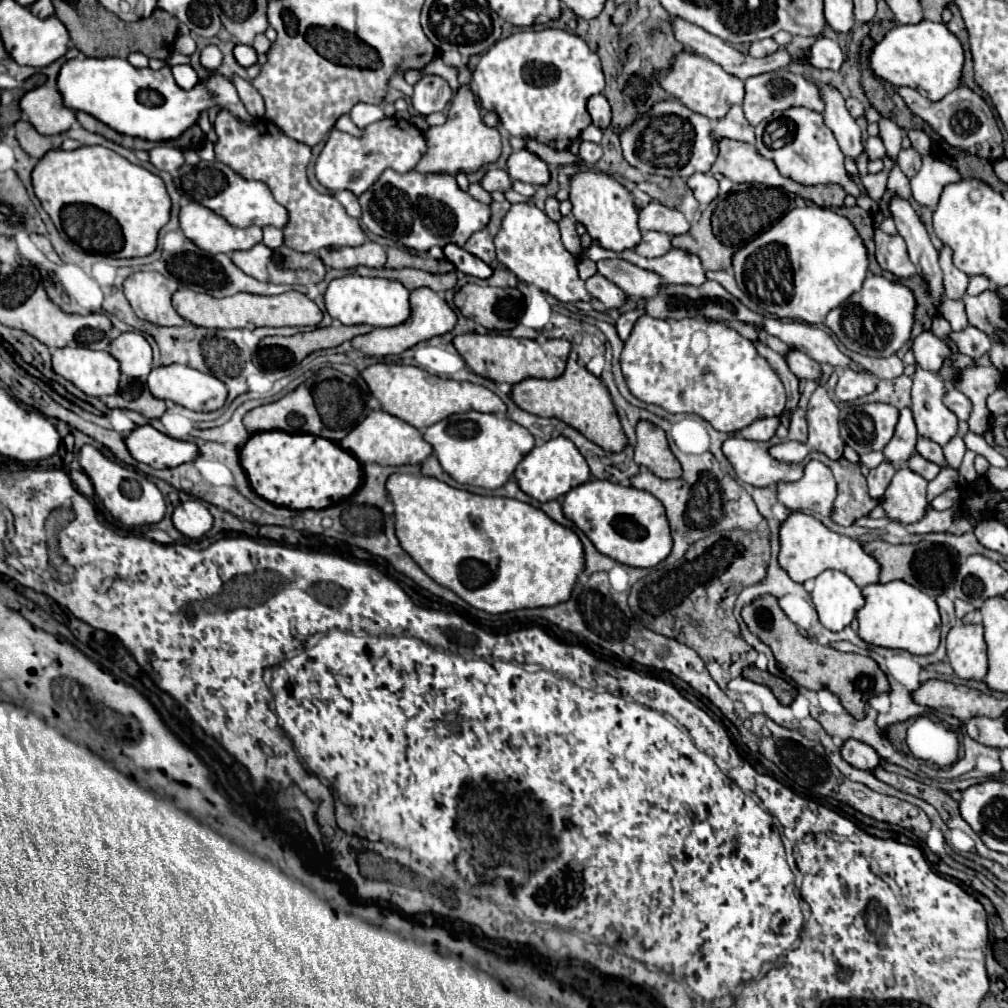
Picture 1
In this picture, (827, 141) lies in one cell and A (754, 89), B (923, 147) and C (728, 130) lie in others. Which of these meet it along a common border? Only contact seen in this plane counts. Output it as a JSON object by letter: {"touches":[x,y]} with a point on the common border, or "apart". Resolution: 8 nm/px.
{"A":{"touches":[801,106]},"B":"apart","C":{"touches":[754,135]}}

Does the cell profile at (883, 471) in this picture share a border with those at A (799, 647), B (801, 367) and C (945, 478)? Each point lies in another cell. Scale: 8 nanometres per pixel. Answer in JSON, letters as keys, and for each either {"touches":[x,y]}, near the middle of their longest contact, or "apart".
{"A":"apart","B":"apart","C":"apart"}

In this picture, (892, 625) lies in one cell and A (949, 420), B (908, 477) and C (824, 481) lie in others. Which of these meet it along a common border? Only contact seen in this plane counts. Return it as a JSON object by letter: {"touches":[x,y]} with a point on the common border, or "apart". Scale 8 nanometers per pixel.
{"A":"apart","B":"apart","C":"apart"}

